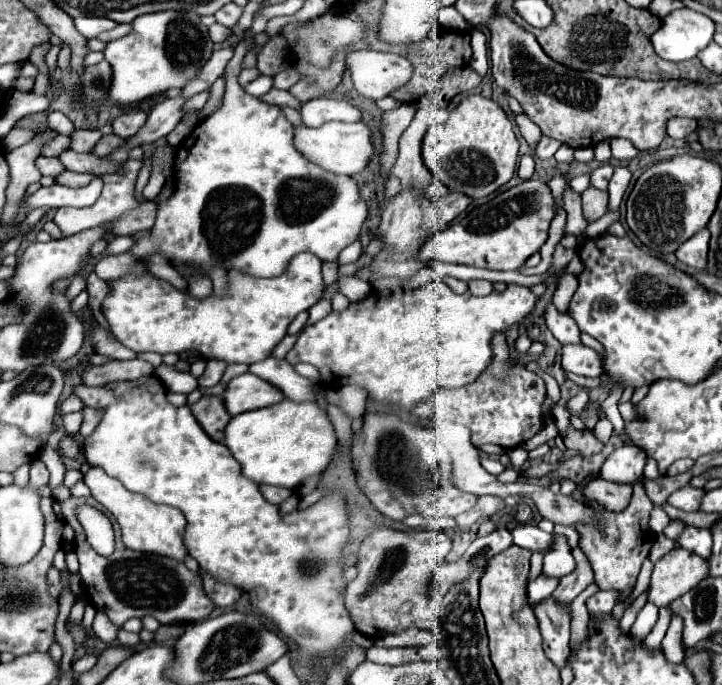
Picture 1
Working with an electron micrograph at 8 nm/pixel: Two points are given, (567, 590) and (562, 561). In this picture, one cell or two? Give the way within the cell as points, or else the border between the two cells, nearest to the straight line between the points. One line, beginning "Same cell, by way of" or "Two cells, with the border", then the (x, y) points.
Two cells, with the border (559, 578), (569, 575), (575, 569), (575, 559), (572, 555), (571, 550)

